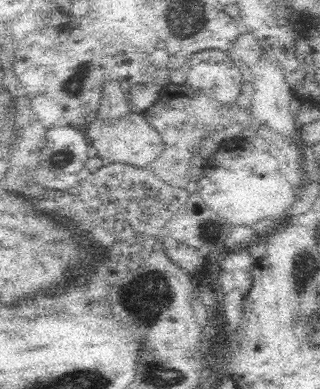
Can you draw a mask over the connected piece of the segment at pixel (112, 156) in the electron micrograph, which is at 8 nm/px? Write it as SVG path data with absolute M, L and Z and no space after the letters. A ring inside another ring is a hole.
M132 112L121 115L117 119L102 119L97 114L97 117L89 119L85 125L80 126L79 132L83 134L92 150L95 151L95 155L108 158L112 162L120 162L135 167L147 167L165 149L159 132L151 127L143 115Z

